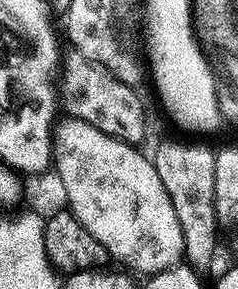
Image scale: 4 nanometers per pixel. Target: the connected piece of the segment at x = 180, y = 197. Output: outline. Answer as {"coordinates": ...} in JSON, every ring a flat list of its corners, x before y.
{"coordinates":[[165,142,154,148,151,161,155,172,159,172,159,180,163,180,163,188,167,188,167,196,171,196,175,216,179,216,185,241,184,261,205,272,211,263,212,253,219,246,219,223,214,206,216,153,205,146,192,146,189,142]]}

